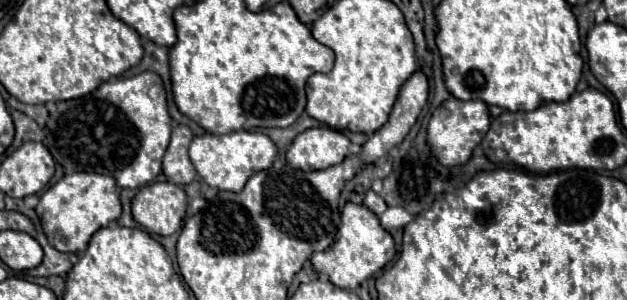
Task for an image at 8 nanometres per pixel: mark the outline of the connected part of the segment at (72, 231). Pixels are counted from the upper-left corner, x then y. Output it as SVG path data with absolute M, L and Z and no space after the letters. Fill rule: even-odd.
M98 173L64 175L58 183L50 185L42 193L36 213L40 217L42 229L52 247L56 247L58 251L64 251L64 253L80 255L86 251L88 241L94 235L94 231L116 221L122 213L116 179L112 179L110 175L98 175Z

